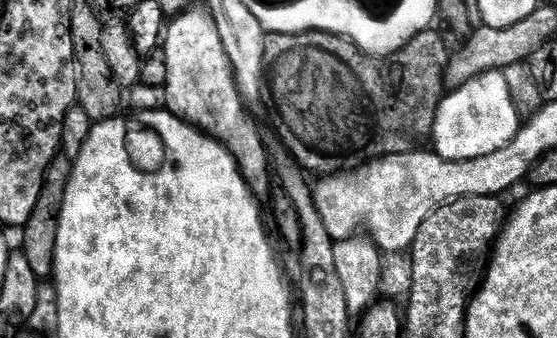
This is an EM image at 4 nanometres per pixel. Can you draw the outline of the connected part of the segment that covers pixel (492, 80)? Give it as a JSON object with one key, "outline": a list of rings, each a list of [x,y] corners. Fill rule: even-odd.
{"outline":[[[503,70],[474,74],[458,87],[461,87],[458,91],[450,90],[446,94],[437,111],[431,140],[432,146],[437,146],[436,154],[451,161],[467,161],[503,149],[503,145],[516,137],[523,122],[523,115],[517,112],[519,103],[514,88],[509,87]]]}

